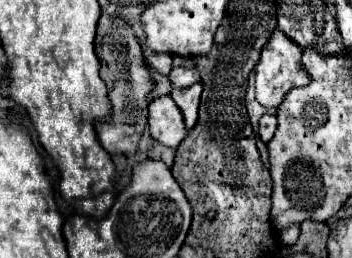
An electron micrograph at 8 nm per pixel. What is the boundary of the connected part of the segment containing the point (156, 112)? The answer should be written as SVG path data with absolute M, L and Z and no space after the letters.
M159 96L149 102L149 130L157 142L177 148L187 136L181 110L171 96Z

